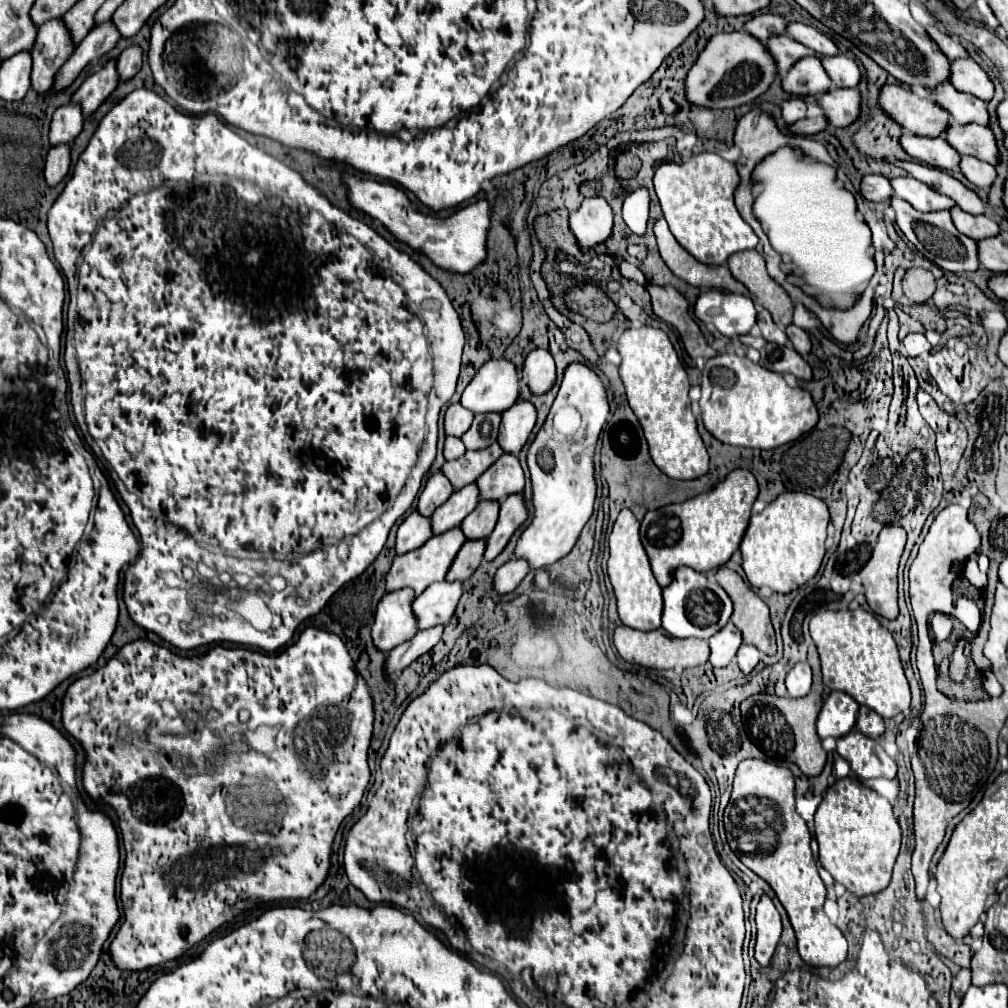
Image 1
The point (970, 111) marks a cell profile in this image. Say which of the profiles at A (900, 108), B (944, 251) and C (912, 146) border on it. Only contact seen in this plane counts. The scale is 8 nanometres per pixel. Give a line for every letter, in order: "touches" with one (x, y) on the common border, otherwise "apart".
A: touches (941, 108)
B: apart
C: apart

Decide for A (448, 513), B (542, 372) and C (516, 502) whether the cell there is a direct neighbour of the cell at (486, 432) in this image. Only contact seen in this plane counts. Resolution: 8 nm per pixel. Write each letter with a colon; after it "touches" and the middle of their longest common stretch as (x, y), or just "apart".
A: apart
B: apart
C: apart

